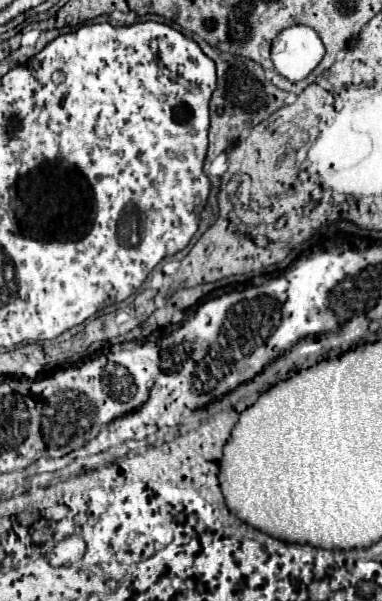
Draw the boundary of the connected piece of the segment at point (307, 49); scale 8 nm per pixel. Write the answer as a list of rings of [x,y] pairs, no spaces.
[[[302,24],[284,28],[272,40],[272,62],[280,76],[298,82],[304,80],[322,60],[324,44],[320,36]]]

